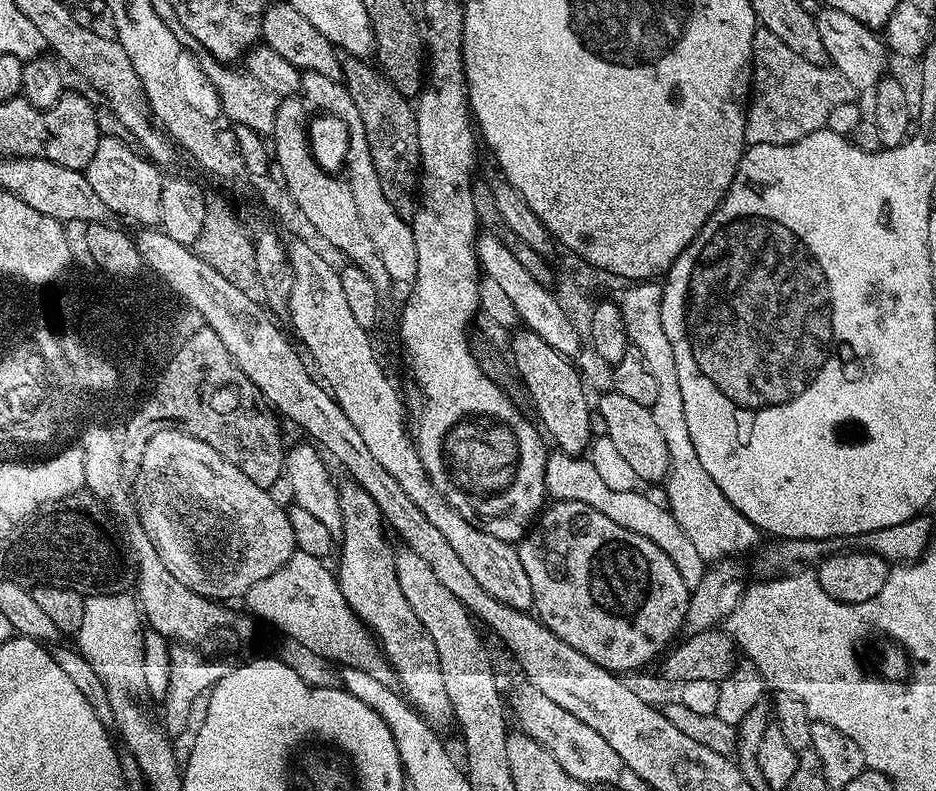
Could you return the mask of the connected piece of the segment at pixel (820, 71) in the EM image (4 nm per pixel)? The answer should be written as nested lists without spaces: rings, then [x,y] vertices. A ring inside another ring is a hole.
[[[757,27],[751,42],[752,83],[746,110],[745,143],[786,145],[827,127],[831,110],[845,102],[855,103],[860,90],[836,68],[807,62],[770,30]]]

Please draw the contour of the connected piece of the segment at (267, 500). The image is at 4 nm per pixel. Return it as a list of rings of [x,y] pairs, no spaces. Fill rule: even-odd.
[[[164,426],[153,431],[150,442],[146,442],[140,455],[140,466],[135,469],[136,485],[130,488],[136,506],[136,517],[146,530],[158,558],[166,565],[166,570],[182,582],[194,594],[207,600],[232,602],[247,597],[254,582],[270,578],[298,551],[294,530],[290,526],[288,508],[280,505],[267,488],[258,486],[234,466],[214,446],[194,438],[175,426]]]

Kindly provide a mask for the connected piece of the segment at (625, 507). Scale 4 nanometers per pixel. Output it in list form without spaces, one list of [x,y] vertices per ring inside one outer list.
[[[559,450],[549,451],[544,471],[544,490],[553,501],[586,502],[586,506],[594,506],[594,510],[606,514],[610,522],[618,522],[618,526],[634,530],[634,534],[642,534],[642,538],[654,542],[654,546],[658,546],[658,550],[662,550],[662,554],[666,554],[666,558],[674,562],[678,575],[690,590],[702,581],[706,569],[706,557],[698,550],[694,540],[686,538],[686,530],[682,530],[682,526],[674,518],[672,509],[650,502],[650,498],[646,498],[643,490],[635,492],[610,490],[610,486],[606,486],[606,482],[602,482],[602,477],[594,471],[590,461]]]

